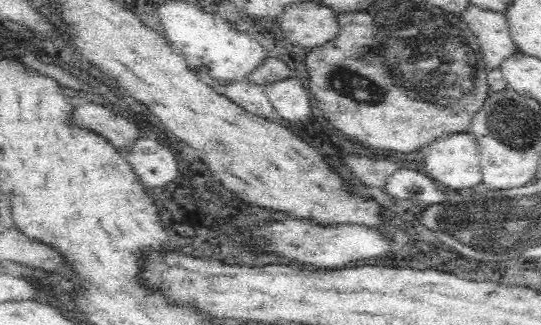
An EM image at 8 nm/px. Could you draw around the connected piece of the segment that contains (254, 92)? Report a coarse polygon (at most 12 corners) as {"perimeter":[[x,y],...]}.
{"perimeter":[[247,78],[223,94],[252,114],[276,115],[263,86]]}

